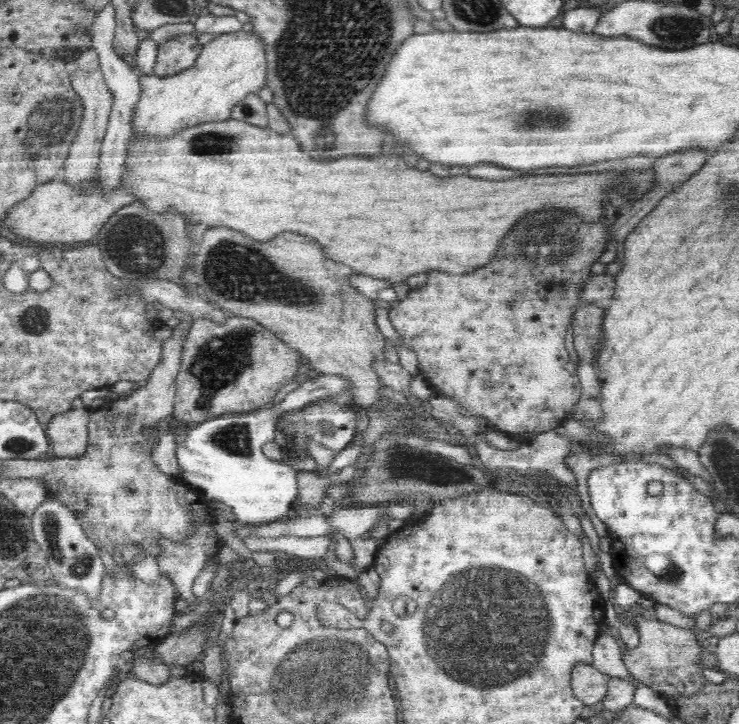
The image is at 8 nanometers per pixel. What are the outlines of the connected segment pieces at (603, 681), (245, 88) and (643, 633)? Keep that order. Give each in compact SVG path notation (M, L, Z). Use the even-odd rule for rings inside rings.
M580 662L574 666L571 676L571 688L575 697L584 705L592 706L600 702L607 692L610 677L593 667Z
M242 29L238 32L219 35L209 44L202 45L202 52L195 60L194 66L181 73L166 78L160 78L154 74L139 76L142 94L136 104L136 112L132 120L132 134L134 136L167 137L177 133L178 130L190 128L198 123L228 120L232 108L238 102L244 100L248 94L258 92L262 86L267 86L266 66L265 44L260 35L246 34L246 32L242 32Z
M630 612L630 620L640 632L639 646L622 654L623 663L632 677L654 689L661 696L667 696L670 701L699 691L707 683L707 679L701 671L703 669L700 660L702 644L698 642L698 636L692 629L666 624L659 619L646 620L642 618L642 614L644 612Z

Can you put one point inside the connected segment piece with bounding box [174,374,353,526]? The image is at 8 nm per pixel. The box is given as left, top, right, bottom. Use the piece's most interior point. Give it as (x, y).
(222, 457)

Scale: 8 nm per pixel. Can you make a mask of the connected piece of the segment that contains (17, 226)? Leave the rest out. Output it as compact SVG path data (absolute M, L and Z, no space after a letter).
M46 182L38 186L30 194L30 198L17 202L7 213L4 226L24 240L34 240L40 244L76 244L92 240L100 232L109 218L123 206L130 204L130 198L122 194L122 188L112 196L102 198L98 186L94 186L94 194L90 198L82 198L84 194L74 194L74 190L66 190L62 182Z

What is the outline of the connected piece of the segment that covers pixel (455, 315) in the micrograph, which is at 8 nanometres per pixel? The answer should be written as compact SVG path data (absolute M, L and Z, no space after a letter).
M558 206L540 208L540 210L534 210L534 214L528 214L526 218L518 220L514 228L500 238L500 250L490 260L490 264L478 267L466 274L426 271L427 283L421 288L410 289L409 293L399 300L398 306L390 308L388 312L388 318L396 332L402 337L404 347L416 353L419 362L418 374L429 382L435 392L456 400L465 414L472 417L478 415L484 417L490 429L504 432L515 438L521 445L528 444L539 434L556 428L561 421L571 415L573 407L579 403L580 396L583 396L576 367L570 360L570 354L566 349L566 334L570 334L571 320L574 318L578 300L581 298L582 286L585 286L590 278L598 276L598 270L594 270L594 266L598 266L598 262L601 263L602 258L606 258L606 250L614 242L612 228L616 220L618 220L618 210L614 210L614 214L606 214L606 210L602 210L602 214L596 220L584 220L580 214L576 214L570 208L558 208Z

